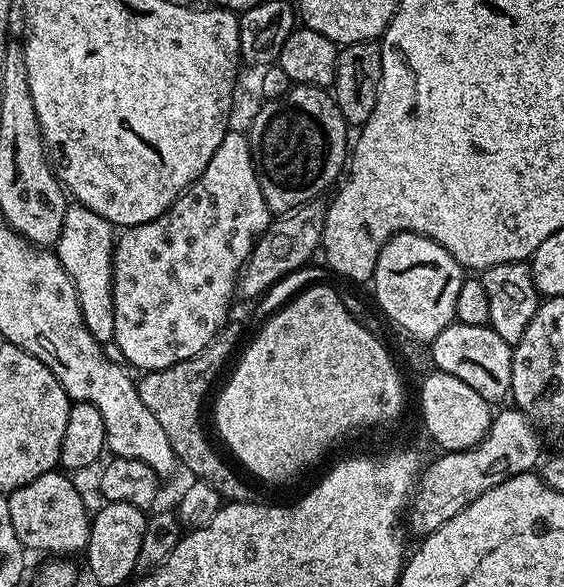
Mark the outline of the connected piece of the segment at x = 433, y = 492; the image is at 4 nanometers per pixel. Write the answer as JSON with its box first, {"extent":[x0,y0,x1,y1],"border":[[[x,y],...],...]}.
{"extent":[407,408,542,535],"border":[[[508,408],[494,416],[487,435],[478,445],[454,453],[442,452],[437,455],[441,457],[424,466],[407,509],[407,525],[412,532],[414,529],[420,535],[434,533],[447,519],[459,515],[459,511],[479,499],[479,495],[491,491],[491,487],[499,487],[509,477],[530,472],[542,460],[542,434],[537,426],[520,409]]]}

